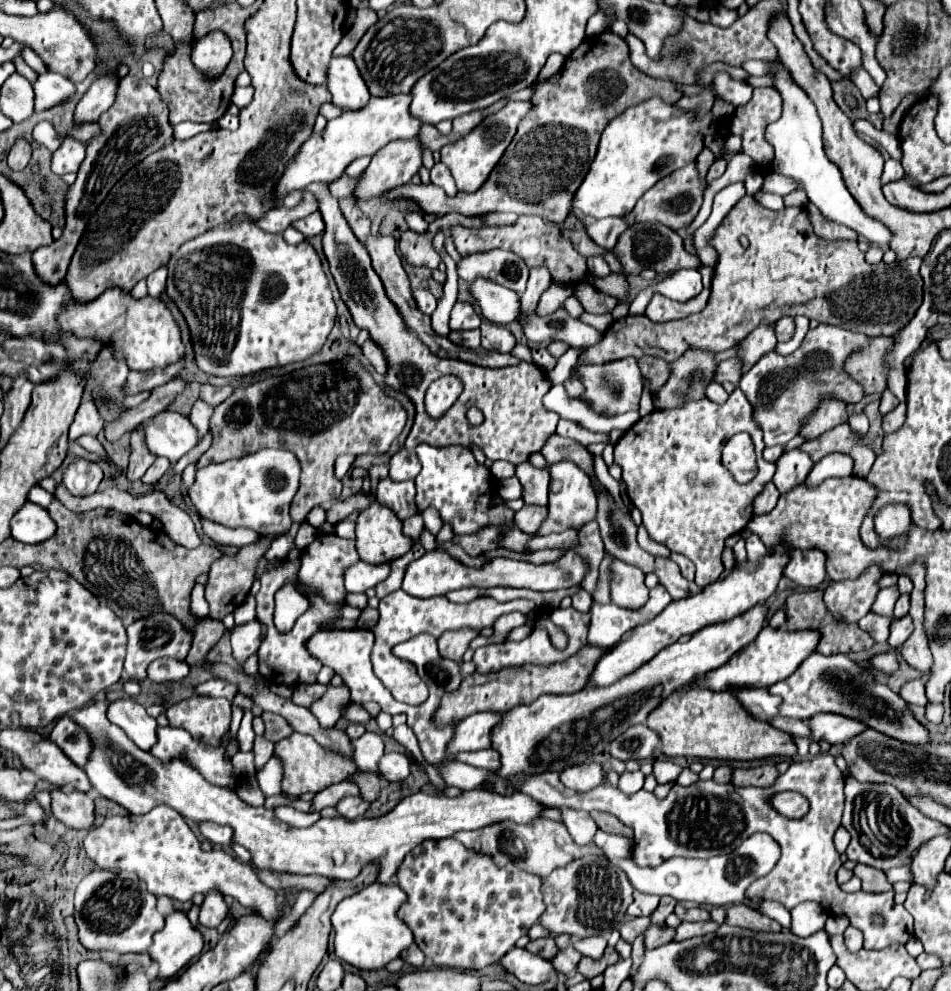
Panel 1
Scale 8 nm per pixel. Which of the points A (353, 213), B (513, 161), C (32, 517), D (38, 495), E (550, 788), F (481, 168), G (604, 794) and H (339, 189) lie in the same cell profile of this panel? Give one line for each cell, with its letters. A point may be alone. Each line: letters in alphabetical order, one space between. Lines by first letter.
A
B
C
D
E G
F
H

